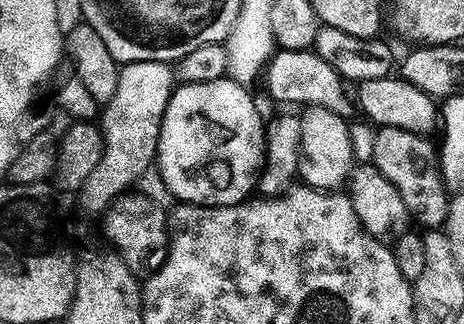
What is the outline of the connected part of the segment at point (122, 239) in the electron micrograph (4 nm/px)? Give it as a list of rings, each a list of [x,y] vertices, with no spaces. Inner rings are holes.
[[[125,194],[108,211],[108,236],[112,239],[109,241],[126,266],[130,266],[138,278],[147,278],[157,272],[168,257],[170,243],[170,216],[164,213],[167,212],[165,205],[143,194]]]

